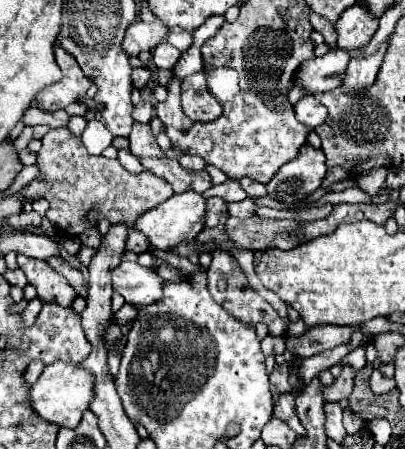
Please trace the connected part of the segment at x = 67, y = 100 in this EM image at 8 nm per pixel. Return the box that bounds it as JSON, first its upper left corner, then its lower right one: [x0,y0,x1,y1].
[36,44,92,116]

